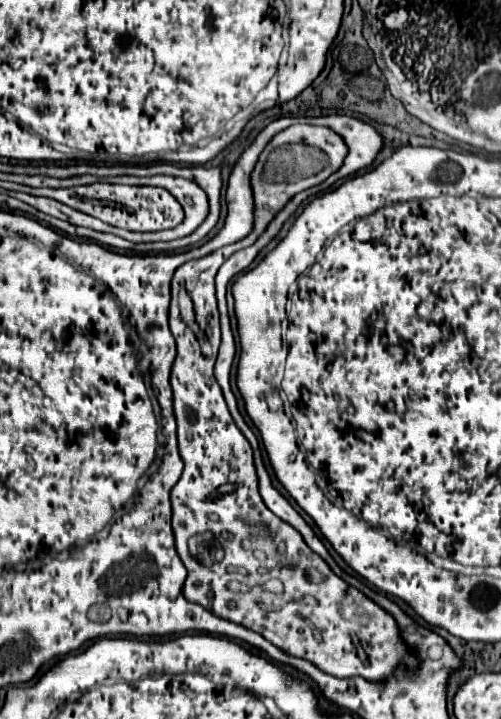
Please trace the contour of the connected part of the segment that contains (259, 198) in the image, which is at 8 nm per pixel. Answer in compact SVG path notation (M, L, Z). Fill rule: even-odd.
M332 169L320 171L312 177L292 177L288 179L288 189L270 189L270 195L254 195L258 219L254 231L246 239L226 245L202 259L184 263L174 273L170 331L176 339L178 355L172 367L170 383L174 391L178 448L184 461L180 481L184 483L176 483L171 490L172 529L176 537L176 551L188 569L182 591L188 601L202 605L222 619L260 633L280 651L306 659L332 677L364 677L370 683L386 683L400 667L408 673L416 671L420 667L418 653L402 639L398 621L388 611L378 607L352 585L344 583L318 553L306 547L302 535L294 531L294 527L278 519L272 511L266 511L266 505L258 495L258 475L252 459L252 447L236 427L222 389L214 377L214 363L220 345L214 277L220 265L232 253L256 243L278 211L282 211L296 193L320 185L330 173ZM180 291L186 291L192 301L192 323L182 319ZM206 531L218 535L224 549L224 561L210 567L196 561L188 551L188 539ZM224 531L232 533L232 539L224 539ZM268 579L280 579L284 583L284 591L278 595L262 595L262 583ZM300 615L316 627L322 641L316 641L312 627L306 625Z

